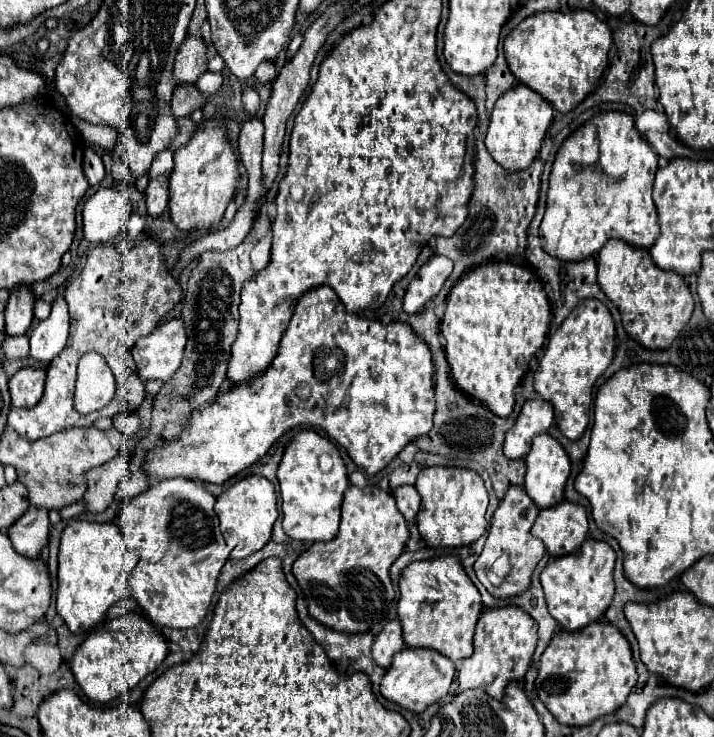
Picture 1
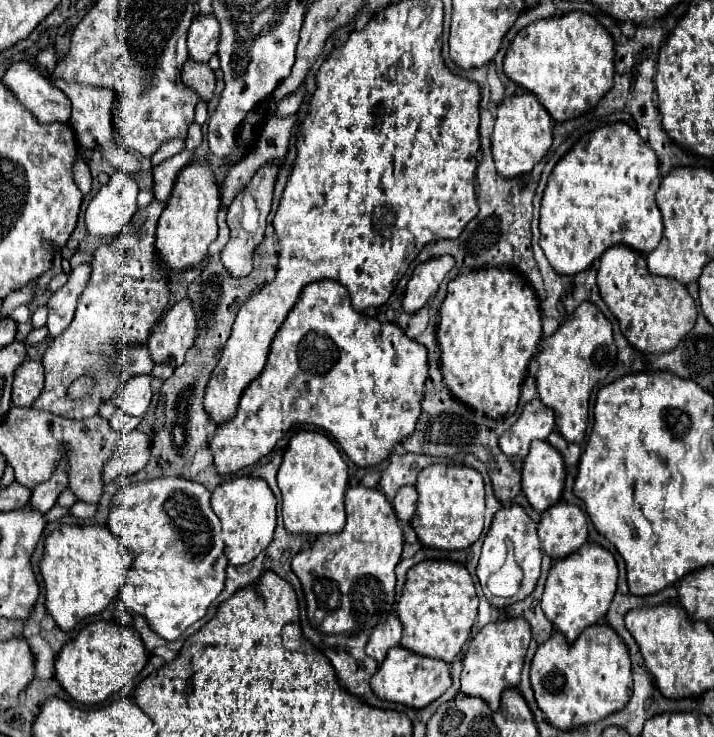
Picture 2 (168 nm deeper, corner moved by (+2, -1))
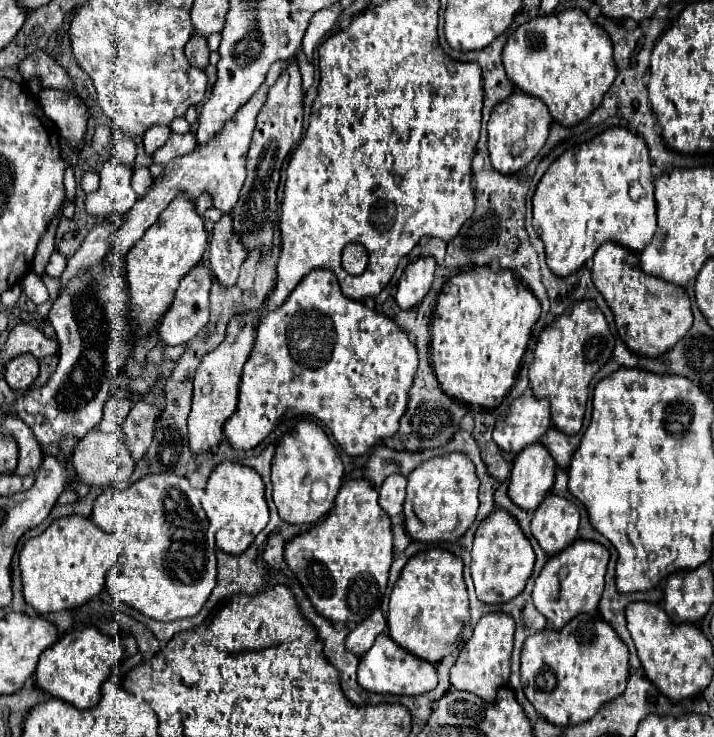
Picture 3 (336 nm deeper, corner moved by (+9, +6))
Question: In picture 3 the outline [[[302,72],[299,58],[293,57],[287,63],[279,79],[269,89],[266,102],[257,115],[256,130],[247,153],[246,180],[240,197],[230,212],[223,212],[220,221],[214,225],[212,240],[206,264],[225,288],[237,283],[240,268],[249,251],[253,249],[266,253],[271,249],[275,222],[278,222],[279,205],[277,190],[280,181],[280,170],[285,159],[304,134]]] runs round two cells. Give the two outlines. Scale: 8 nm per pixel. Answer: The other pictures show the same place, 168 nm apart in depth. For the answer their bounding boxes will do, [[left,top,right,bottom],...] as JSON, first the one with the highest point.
[[229,57,304,253],[206,212,249,288]]

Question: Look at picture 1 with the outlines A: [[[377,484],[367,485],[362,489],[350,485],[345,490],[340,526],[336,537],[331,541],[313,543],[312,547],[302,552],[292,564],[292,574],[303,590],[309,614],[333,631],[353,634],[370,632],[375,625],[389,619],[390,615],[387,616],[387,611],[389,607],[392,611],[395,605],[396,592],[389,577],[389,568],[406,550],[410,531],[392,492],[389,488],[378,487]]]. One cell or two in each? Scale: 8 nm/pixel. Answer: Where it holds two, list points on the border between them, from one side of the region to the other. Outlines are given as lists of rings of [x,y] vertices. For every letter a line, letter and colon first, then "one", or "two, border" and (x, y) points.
A: one

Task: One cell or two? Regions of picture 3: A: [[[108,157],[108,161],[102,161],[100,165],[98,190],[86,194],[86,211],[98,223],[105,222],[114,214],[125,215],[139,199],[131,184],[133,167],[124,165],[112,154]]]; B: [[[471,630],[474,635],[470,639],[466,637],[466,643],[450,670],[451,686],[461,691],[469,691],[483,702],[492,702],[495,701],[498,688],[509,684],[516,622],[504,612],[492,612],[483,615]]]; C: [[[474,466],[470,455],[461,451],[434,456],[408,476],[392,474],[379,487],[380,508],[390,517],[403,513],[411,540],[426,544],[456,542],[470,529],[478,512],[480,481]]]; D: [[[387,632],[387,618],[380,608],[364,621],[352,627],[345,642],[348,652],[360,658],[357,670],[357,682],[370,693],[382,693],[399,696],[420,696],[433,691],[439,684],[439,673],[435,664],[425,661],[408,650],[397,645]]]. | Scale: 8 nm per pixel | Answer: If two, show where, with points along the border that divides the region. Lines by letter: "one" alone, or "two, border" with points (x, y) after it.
A: one
B: one
C: two, border (407, 476), (402, 504), (403, 512)
D: two, border (385, 633), (382, 632), (372, 642), (371, 647), (361, 658)

